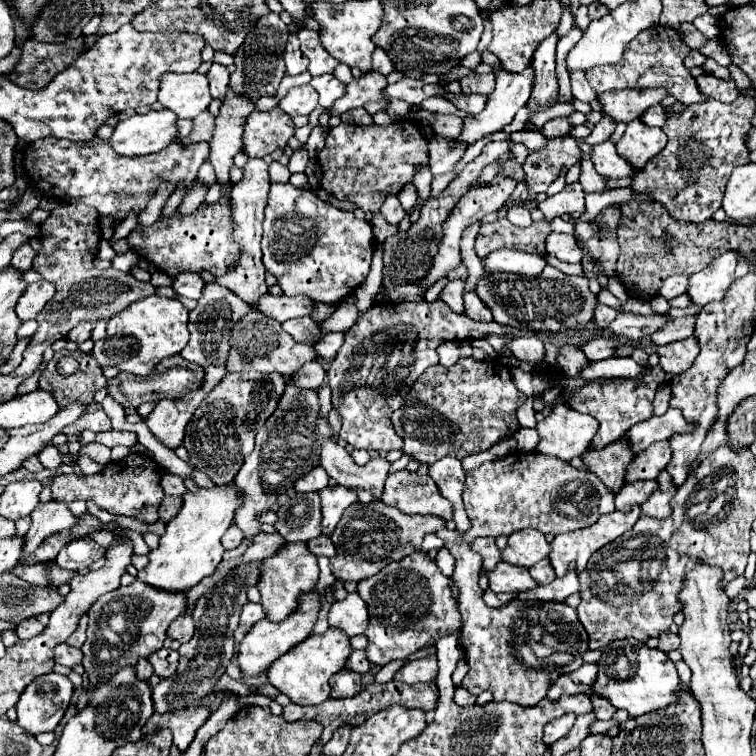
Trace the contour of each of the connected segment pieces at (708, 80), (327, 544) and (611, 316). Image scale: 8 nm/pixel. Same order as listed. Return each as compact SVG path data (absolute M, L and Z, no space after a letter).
M713 74L697 76L697 86L705 96L709 96L713 100L719 100L719 102L733 102L739 96L733 80L721 80Z
M313 538L311 542L307 542L307 548L311 554L315 556L327 556L327 558L333 558L335 556L335 546L329 538Z
M597 304L595 308L595 322L599 322L599 326L609 326L613 320L617 318L617 312L605 304Z

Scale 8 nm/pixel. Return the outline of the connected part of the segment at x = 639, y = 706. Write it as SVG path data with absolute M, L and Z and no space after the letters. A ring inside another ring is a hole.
M621 640L621 644L609 644L603 650L597 666L599 672L597 680L591 686L591 694L607 698L615 708L627 710L631 718L667 708L671 702L677 700L675 688L681 684L681 680L677 676L675 664L661 650L651 650L641 642L627 644L625 640Z

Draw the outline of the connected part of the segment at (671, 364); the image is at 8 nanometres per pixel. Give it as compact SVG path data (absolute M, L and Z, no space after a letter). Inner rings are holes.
M689 336L685 340L657 346L657 354L659 354L659 360L661 360L659 364L665 370L665 374L677 376L677 374L683 374L691 366L691 362L697 358L699 344L695 342L693 336Z

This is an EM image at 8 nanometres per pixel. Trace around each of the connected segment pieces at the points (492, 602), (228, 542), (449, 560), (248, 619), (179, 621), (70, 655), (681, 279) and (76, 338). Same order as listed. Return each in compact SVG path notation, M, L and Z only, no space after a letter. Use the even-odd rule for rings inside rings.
M487 590L485 596L483 596L483 600L485 600L487 606L491 606L491 608L501 608L501 606L507 606L507 604L513 600L513 596L497 596L493 590Z
M231 524L231 528L227 530L227 534L223 536L223 540L221 540L221 544L223 544L223 548L225 550L233 550L233 548L237 548L241 542L243 542L243 530L239 530L235 524Z
M441 548L439 550L439 554L437 554L437 558L435 558L435 562L437 562L437 566L439 566L439 570L447 576L447 578L451 578L453 576L453 568L455 568L455 558L451 556L451 552L447 550L447 548Z
M247 602L243 608L241 608L241 618L239 618L239 626L235 630L235 640L241 642L245 638L245 634L253 628L255 622L259 622L261 618L265 618L263 614L263 608L259 604L251 604Z
M179 616L171 624L171 630L167 630L167 636L171 636L171 638L179 640L181 644L185 644L185 642L189 642L193 638L193 632L195 632L193 618L191 616Z
M59 644L55 648L55 662L57 664L63 664L63 666L75 666L75 664L81 664L81 650L79 648L73 648L69 644Z
M683 274L683 276L671 276L671 278L667 278L665 280L665 284L661 286L661 290L659 290L659 294L663 296L663 298L675 298L675 296L679 296L679 294L685 294L685 290L687 290L687 282L689 282L689 278Z
M81 322L79 326L75 326L75 328L67 334L67 340L75 342L75 344L81 344L81 342L85 342L85 340L89 340L89 338L91 338L93 328L95 328L95 324L93 324L93 322Z

